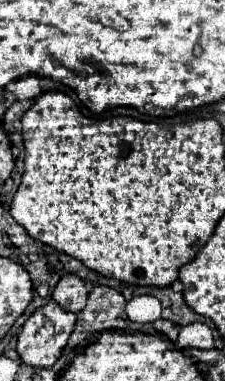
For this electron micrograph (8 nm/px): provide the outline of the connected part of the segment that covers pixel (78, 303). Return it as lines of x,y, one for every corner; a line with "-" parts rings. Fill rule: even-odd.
64,274
52,294
52,300
66,312
78,314
86,306
88,288
76,274

